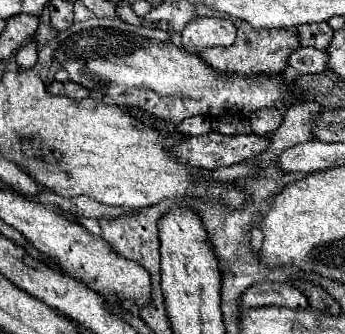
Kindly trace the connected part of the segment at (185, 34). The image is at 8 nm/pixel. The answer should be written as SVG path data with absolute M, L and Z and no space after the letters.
M192 18L182 30L182 46L188 50L230 46L234 34L236 26L230 18Z

